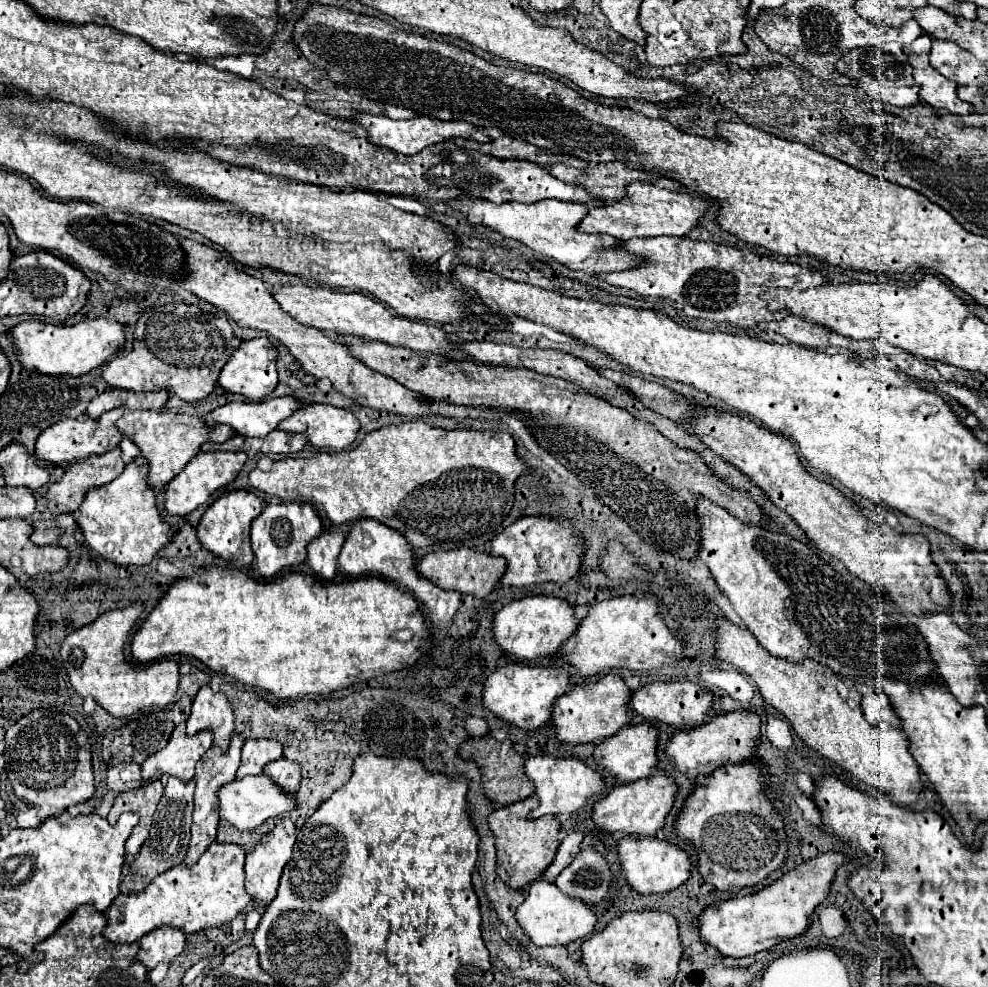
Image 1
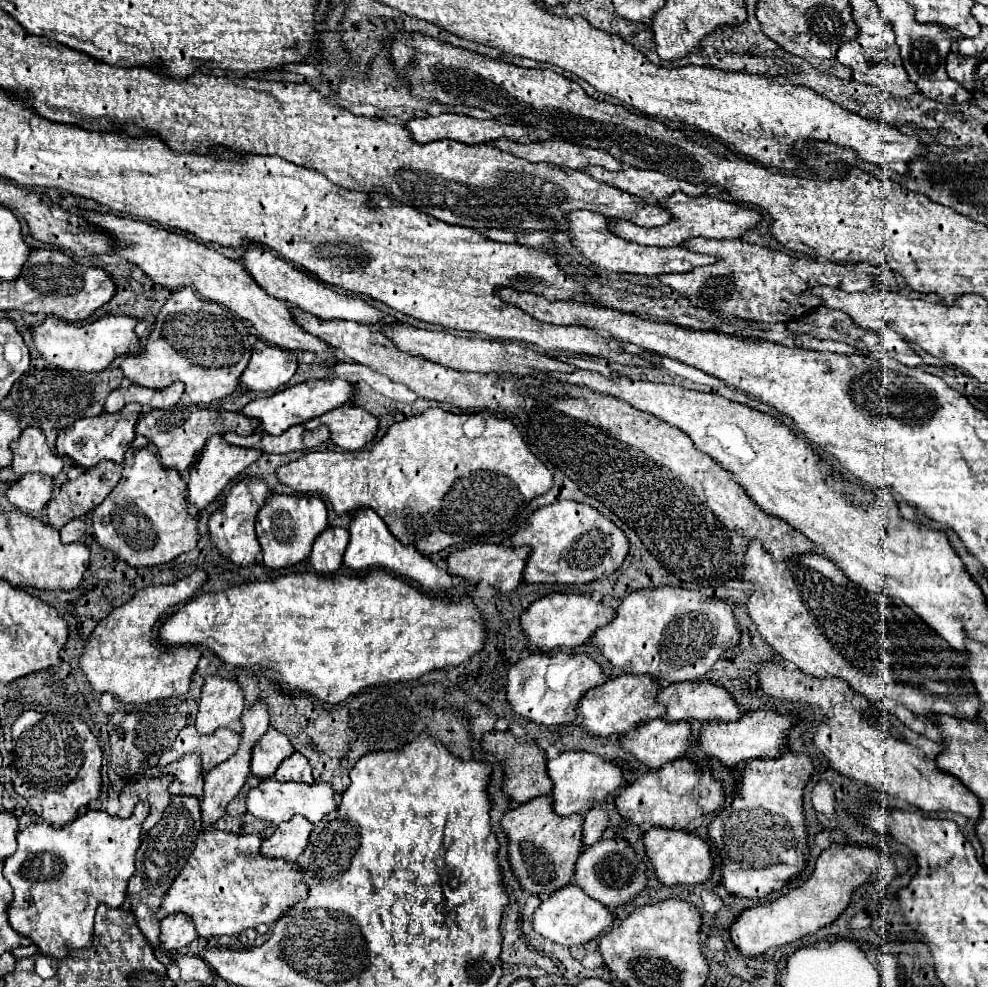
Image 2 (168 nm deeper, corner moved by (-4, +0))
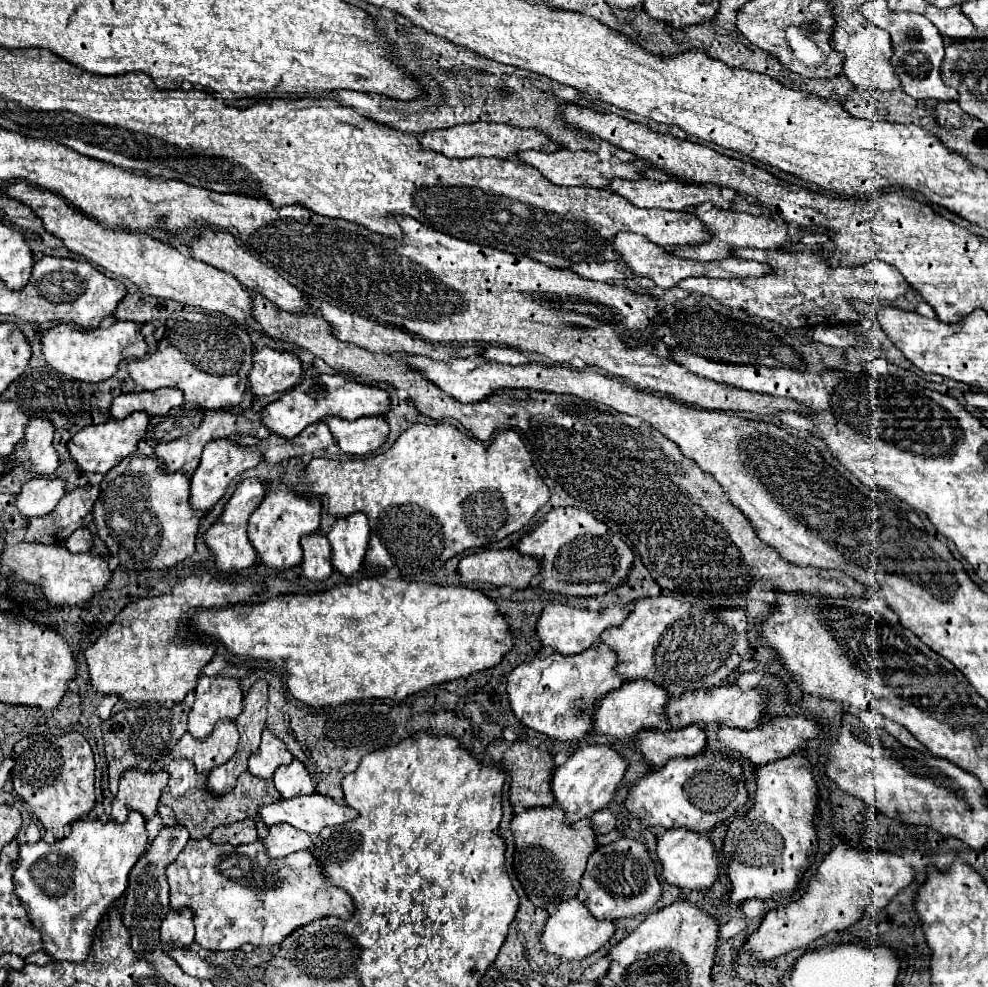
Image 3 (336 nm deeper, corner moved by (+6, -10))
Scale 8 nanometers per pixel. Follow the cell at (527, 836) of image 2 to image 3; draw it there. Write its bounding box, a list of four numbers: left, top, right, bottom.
[510,803,598,913]

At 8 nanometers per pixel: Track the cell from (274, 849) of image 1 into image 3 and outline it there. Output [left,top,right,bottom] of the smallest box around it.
[262,823,314,859]

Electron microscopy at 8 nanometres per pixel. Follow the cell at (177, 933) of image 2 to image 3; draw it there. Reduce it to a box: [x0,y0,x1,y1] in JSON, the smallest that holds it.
[160,909,194,947]

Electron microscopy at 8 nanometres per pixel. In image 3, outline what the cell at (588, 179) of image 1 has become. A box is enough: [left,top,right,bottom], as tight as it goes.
[608,179,730,211]

